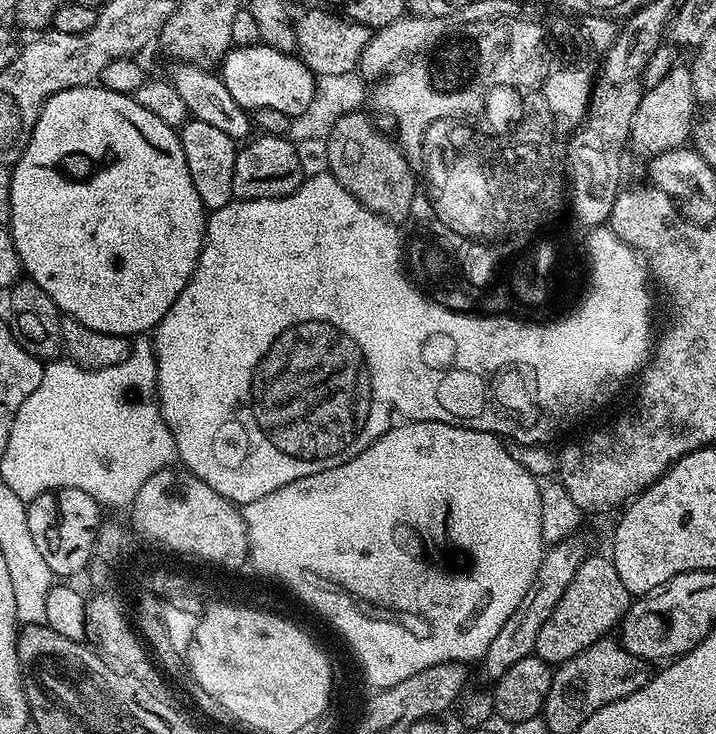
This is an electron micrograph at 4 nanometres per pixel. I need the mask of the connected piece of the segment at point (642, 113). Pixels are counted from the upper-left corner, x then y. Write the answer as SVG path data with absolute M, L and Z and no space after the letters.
M673 66L656 85L645 91L642 102L638 102L638 114L634 114L632 119L631 147L636 147L640 152L648 152L649 157L685 147L698 116L696 108L698 109L698 101L694 94L691 67Z

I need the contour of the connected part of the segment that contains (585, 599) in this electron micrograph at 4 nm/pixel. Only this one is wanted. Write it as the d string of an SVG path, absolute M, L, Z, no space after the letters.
M595 554L585 556L570 586L566 586L566 594L558 598L554 614L550 614L542 630L538 630L534 654L553 666L566 663L570 658L582 654L582 650L586 650L594 642L605 639L611 633L608 631L611 628L613 631L624 619L633 599L633 593L628 592L622 578L618 578L618 570L611 558Z

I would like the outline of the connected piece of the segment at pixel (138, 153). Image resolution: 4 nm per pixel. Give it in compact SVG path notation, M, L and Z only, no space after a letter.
M101 86L67 88L54 94L40 107L30 142L19 162L11 165L11 170L10 231L21 269L27 279L38 282L38 286L42 286L42 290L54 298L64 316L73 316L82 322L82 326L90 326L90 330L102 330L102 334L118 334L129 338L151 333L190 282L206 239L206 209L202 198L198 198L198 190L194 190L179 131L166 126L162 118L150 114L146 106L136 101L135 95L116 93L111 88Z

